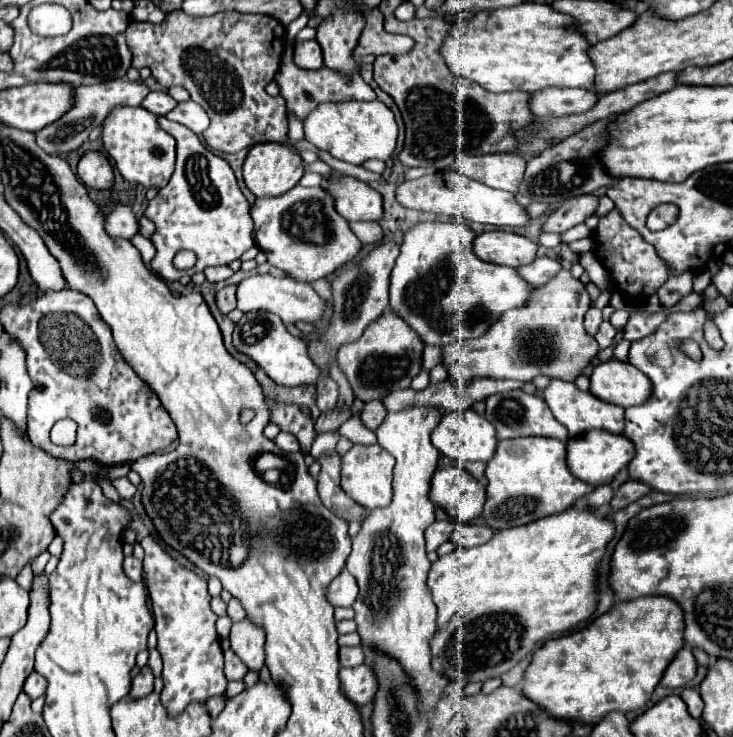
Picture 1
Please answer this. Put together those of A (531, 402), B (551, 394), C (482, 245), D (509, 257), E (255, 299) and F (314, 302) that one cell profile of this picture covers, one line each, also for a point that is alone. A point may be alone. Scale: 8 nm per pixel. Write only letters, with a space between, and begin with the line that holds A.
A
B
C D
E F

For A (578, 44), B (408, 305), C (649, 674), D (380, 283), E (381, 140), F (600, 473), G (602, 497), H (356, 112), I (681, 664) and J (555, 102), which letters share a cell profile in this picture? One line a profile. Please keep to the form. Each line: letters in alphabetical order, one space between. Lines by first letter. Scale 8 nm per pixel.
A
B
C
D
E H
F
G
I
J

